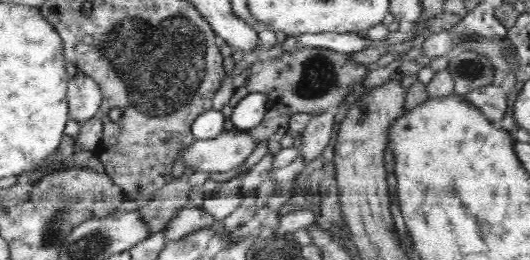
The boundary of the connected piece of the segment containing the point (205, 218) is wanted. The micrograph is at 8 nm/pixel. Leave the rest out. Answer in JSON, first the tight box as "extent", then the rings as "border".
{"extent":[163,206,215,242],"border":[[[186,206],[170,220],[163,231],[165,241],[173,242],[193,231],[203,227],[212,227],[215,219],[209,213],[202,211],[199,206]]]}

